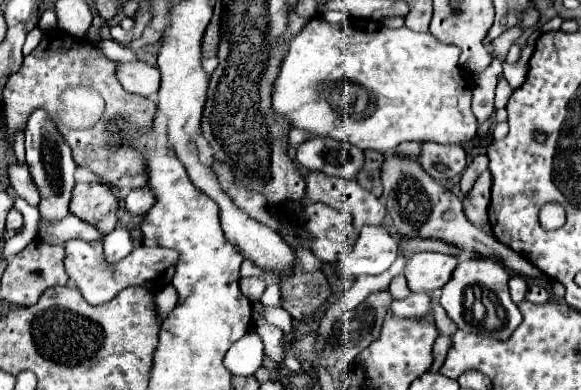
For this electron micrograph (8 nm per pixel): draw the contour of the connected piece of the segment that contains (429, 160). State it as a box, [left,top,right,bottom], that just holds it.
[417,144,467,182]

